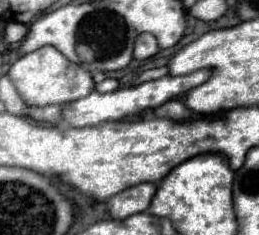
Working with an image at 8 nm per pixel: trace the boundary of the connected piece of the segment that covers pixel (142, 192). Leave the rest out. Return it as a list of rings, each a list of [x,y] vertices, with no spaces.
[[[140,183],[140,185],[128,187],[120,193],[116,193],[114,197],[110,197],[108,211],[114,219],[126,219],[130,215],[142,213],[148,209],[154,193],[156,193],[154,183]]]

